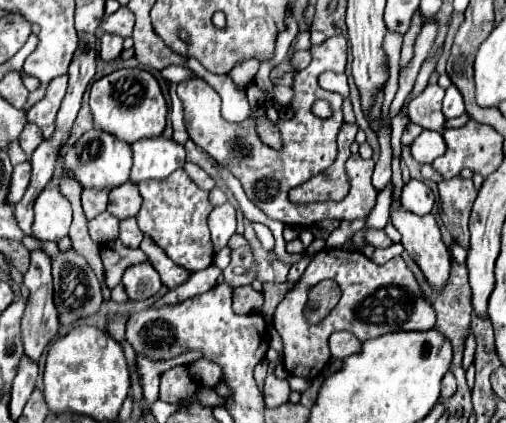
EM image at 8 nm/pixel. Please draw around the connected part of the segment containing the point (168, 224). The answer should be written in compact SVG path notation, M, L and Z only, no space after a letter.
M183 169L175 171L163 179L163 183L139 183L139 193L143 197L141 211L137 213L137 225L147 233L171 259L175 265L187 269L189 273L201 271L213 263L213 247L207 229L207 217L211 205L207 201L207 191L201 191Z

